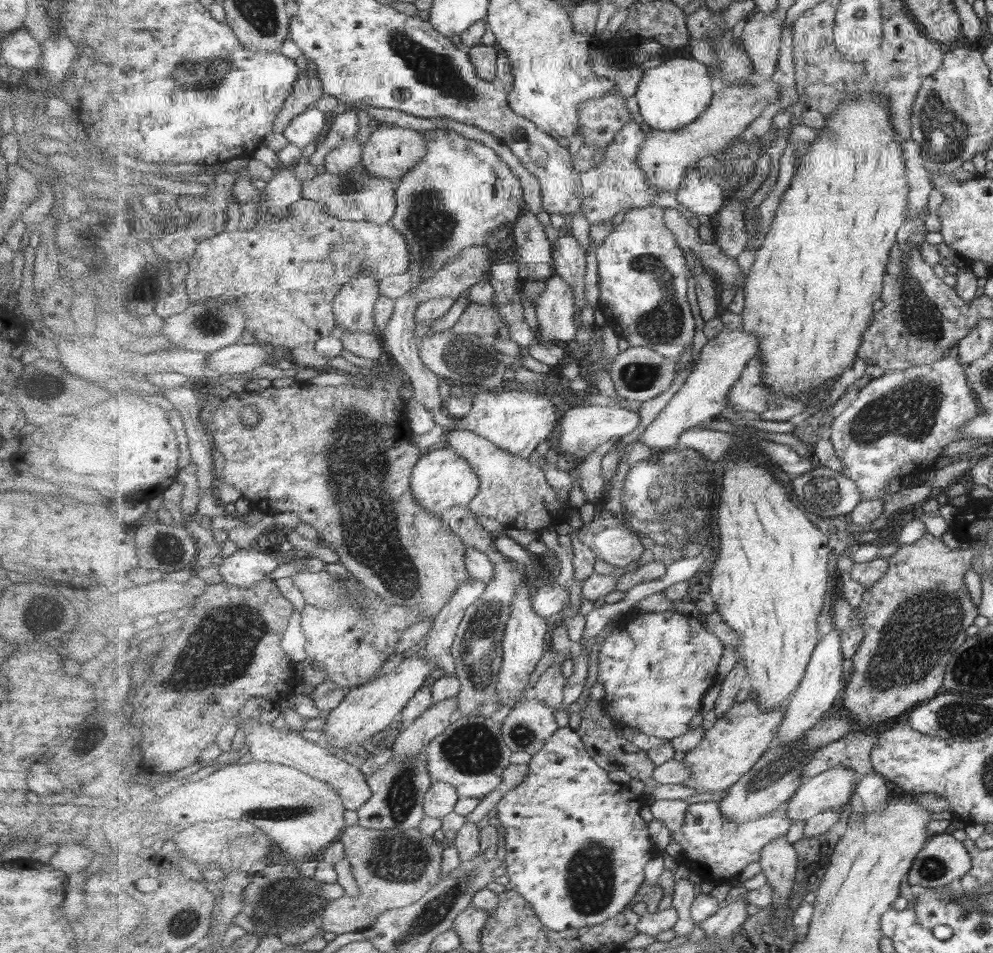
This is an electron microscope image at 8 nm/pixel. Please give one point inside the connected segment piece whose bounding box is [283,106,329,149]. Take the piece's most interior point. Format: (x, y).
(306, 127)

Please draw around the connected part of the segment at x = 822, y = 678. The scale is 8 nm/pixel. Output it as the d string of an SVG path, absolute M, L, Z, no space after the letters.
M833 628L829 633L820 638L817 648L815 648L811 662L807 666L807 674L803 677L799 688L794 692L788 702L788 710L785 720L781 722L781 728L775 739L779 745L789 745L805 737L807 730L813 725L817 725L828 710L833 709L833 705L841 699L843 693L843 662L845 657L842 653L841 630Z

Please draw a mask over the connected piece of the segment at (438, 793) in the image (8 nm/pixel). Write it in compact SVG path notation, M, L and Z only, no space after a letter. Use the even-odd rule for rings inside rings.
M434 781L425 796L425 816L447 816L455 811L459 799L458 790L451 783Z

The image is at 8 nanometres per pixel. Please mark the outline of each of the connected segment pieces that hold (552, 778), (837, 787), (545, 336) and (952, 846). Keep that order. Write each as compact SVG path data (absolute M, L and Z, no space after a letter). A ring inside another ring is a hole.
M570 727L559 728L551 738L543 745L541 751L532 755L529 761L529 776L513 790L509 790L505 794L505 798L497 805L497 818L500 821L501 836L505 842L506 848L506 872L505 874L510 879L507 888L519 892L528 902L534 907L534 912L538 918L543 920L543 925L547 929L555 930L556 932L564 932L570 929L583 929L587 926L594 926L605 923L611 918L617 917L627 906L635 899L639 889L646 882L647 863L651 859L659 856L660 853L656 849L655 844L649 836L648 822L643 820L643 816L639 815L644 801L643 794L635 794L631 792L627 784L615 783L609 778L609 771L602 766L599 766L595 759L585 746L582 735L576 729Z
M837 765L811 777L787 802L787 815L795 822L806 821L825 811L844 812L859 781L857 771L845 765Z
M552 273L547 280L547 289L541 293L535 306L539 326L537 339L576 344L579 322L573 290L575 287L567 283L559 273Z
M939 833L926 845L909 873L908 884L918 889L949 886L962 879L973 867L971 854L961 840Z

